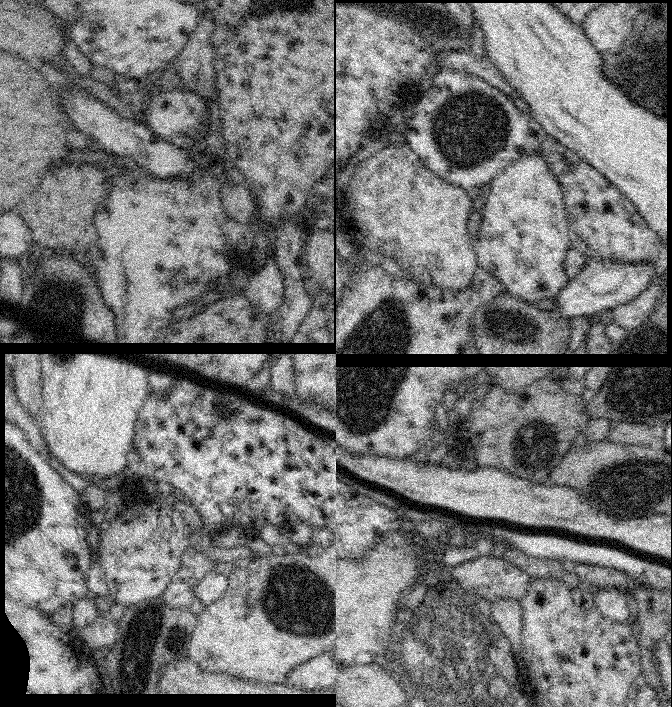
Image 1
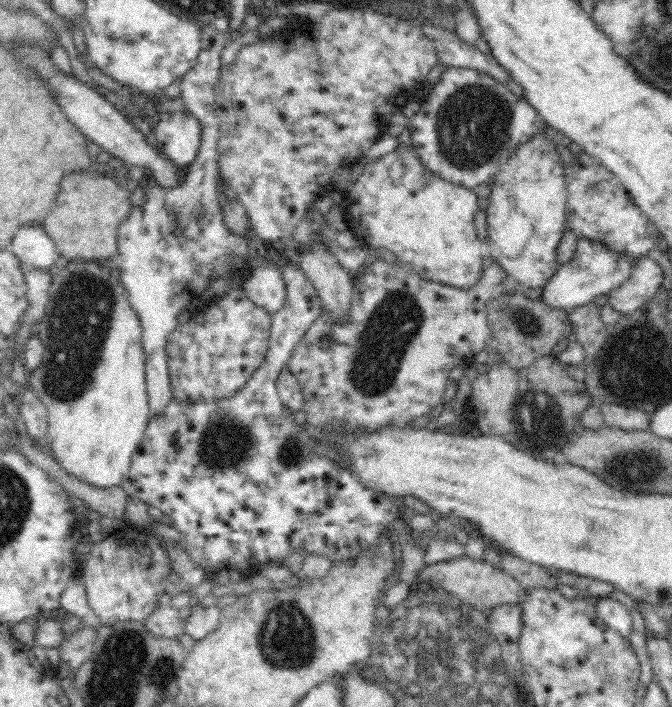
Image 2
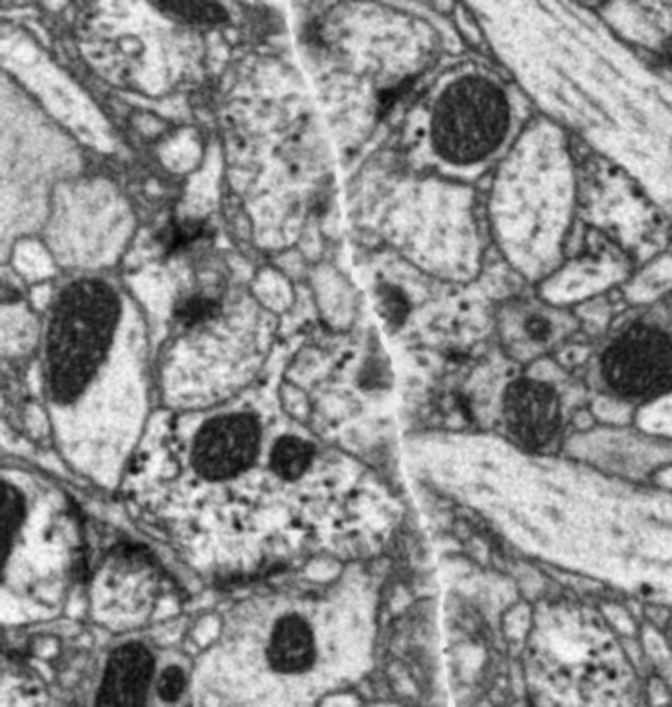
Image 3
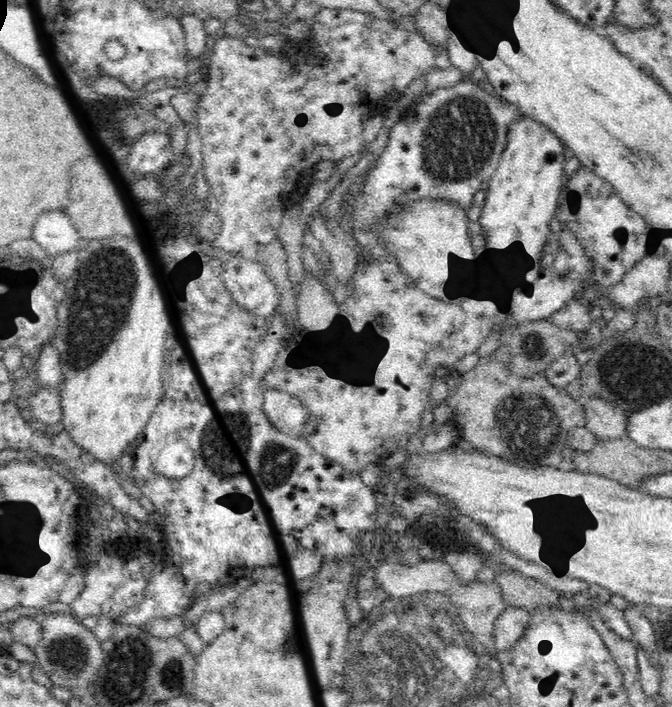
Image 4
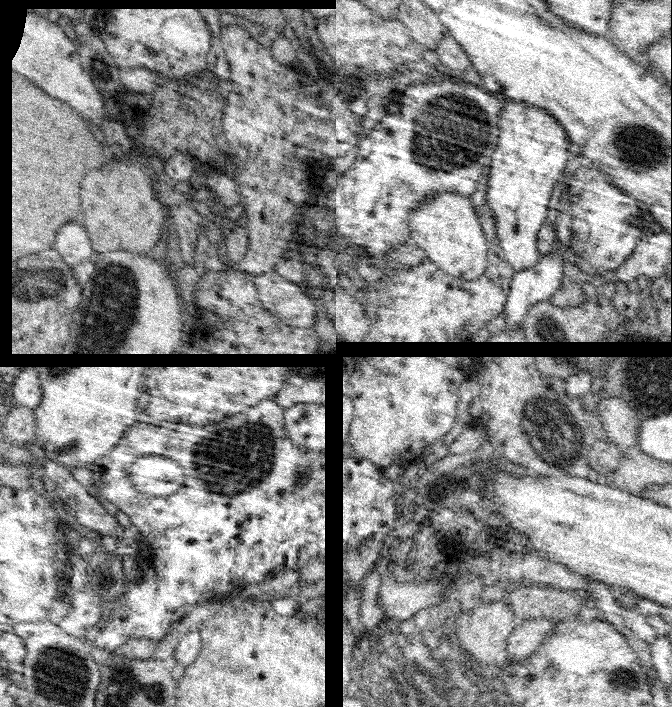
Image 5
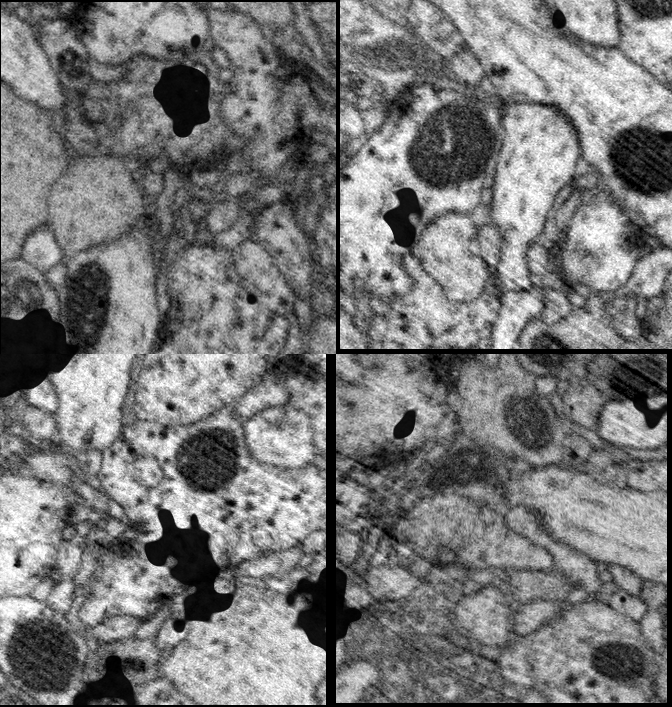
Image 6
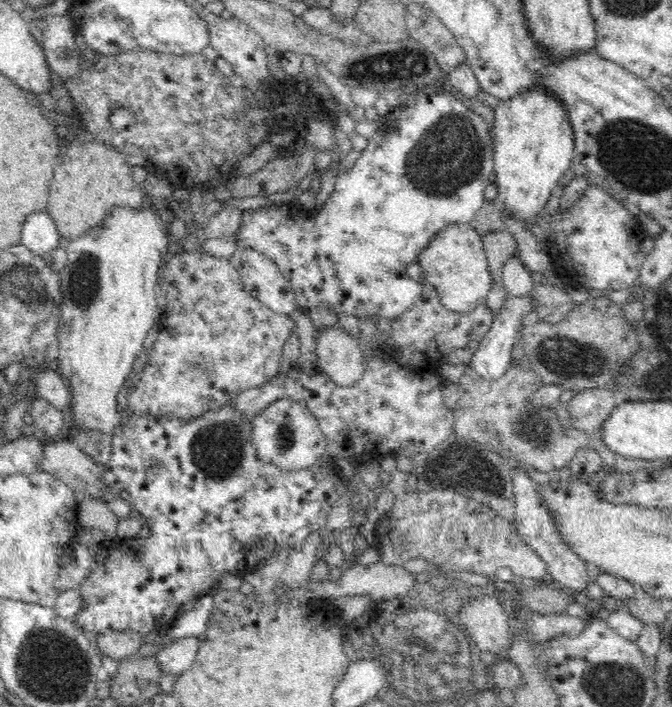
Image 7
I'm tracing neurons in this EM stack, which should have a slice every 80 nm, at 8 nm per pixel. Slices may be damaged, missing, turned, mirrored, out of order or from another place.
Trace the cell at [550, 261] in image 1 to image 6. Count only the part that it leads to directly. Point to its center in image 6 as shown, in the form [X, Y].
[541, 154]

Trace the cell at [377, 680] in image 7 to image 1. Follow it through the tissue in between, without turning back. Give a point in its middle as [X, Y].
[319, 674]

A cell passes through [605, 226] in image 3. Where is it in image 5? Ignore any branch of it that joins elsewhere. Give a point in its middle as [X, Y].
[606, 223]

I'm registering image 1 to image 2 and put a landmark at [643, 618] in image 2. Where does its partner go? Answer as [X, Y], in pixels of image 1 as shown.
[641, 610]

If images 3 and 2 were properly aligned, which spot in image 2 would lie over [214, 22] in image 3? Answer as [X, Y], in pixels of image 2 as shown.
[207, 10]

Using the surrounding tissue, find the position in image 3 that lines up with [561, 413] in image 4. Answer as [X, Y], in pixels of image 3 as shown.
[563, 402]

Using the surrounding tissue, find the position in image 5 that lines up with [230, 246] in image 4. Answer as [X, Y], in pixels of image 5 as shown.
[260, 264]

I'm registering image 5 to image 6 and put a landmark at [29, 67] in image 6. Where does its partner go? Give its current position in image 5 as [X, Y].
[57, 66]

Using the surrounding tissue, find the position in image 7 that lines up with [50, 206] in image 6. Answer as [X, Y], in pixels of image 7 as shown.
[47, 194]

